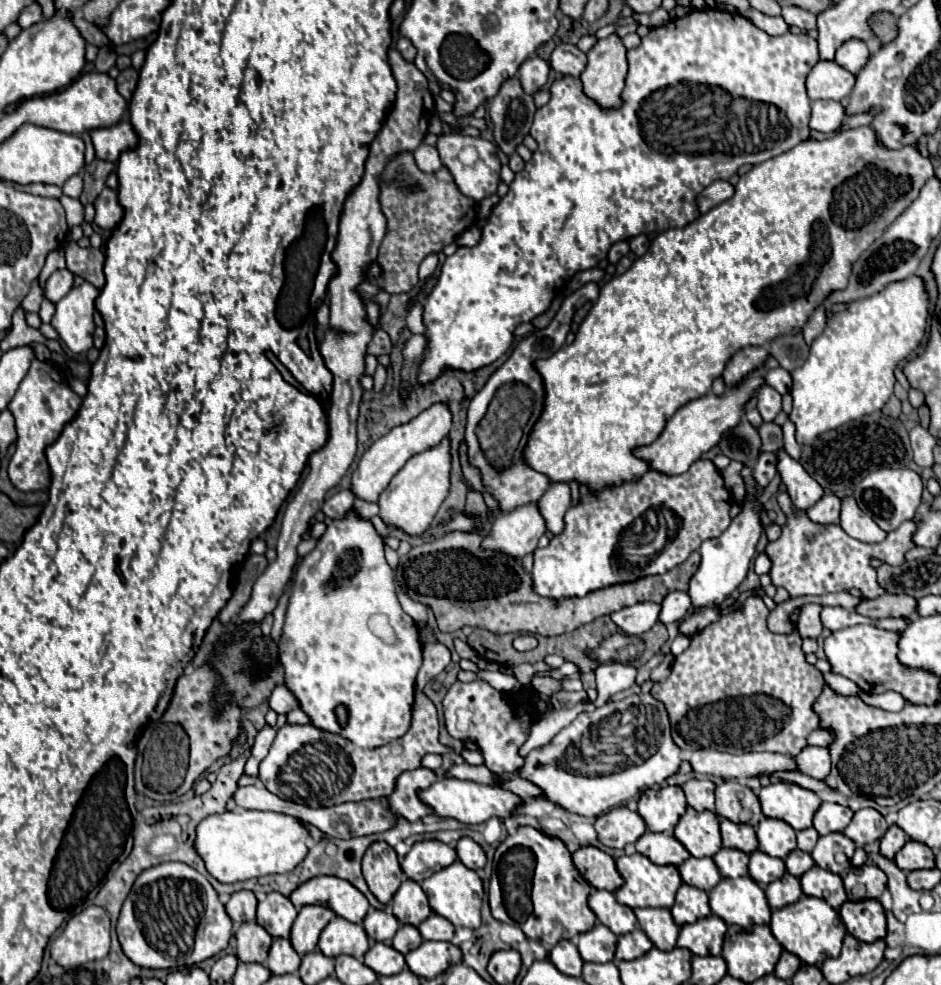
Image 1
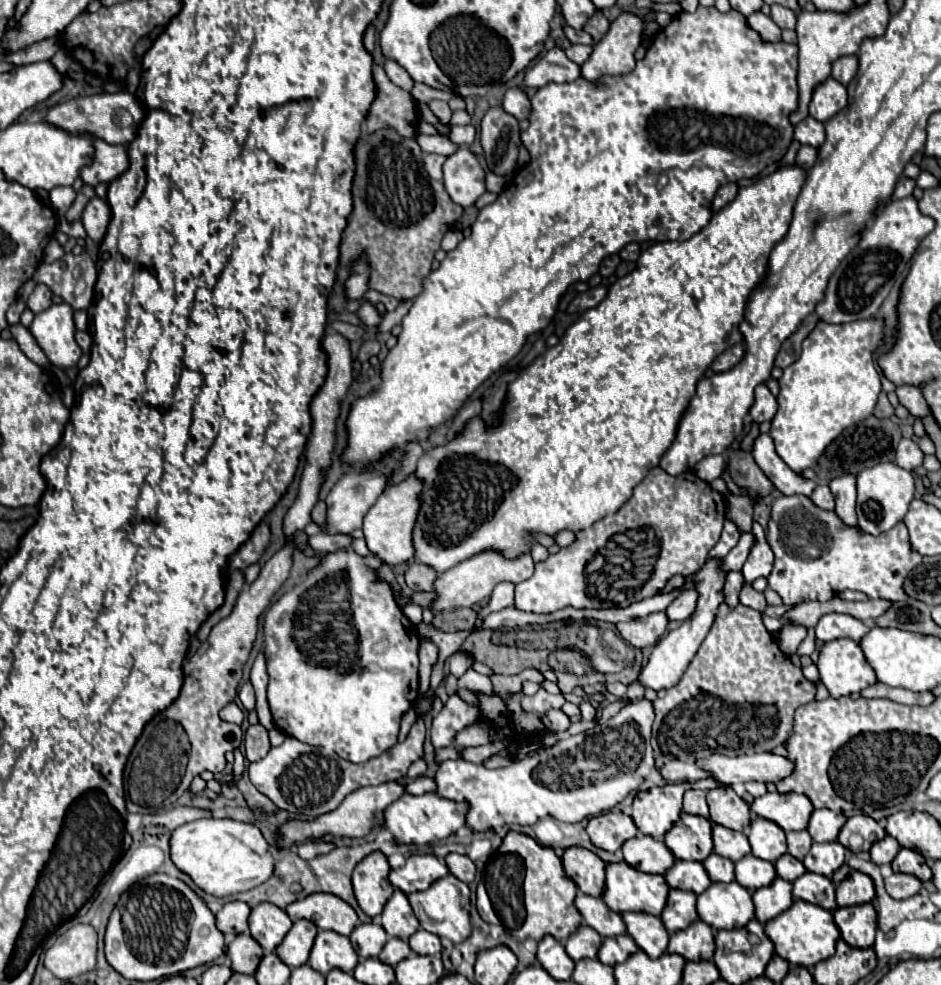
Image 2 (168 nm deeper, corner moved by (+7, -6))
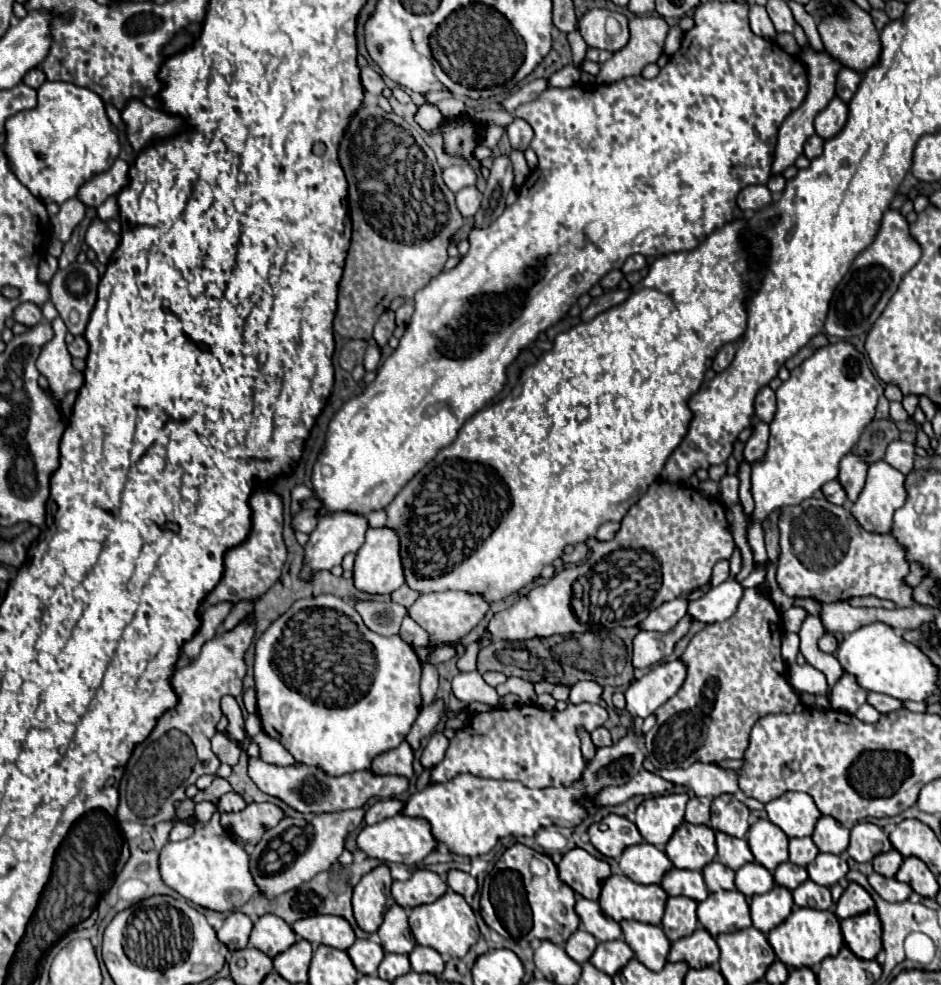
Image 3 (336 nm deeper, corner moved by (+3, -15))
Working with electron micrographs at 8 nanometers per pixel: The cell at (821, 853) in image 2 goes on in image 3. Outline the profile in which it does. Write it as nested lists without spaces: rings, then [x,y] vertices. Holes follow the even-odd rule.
[[[818,853],[818,857],[806,869],[808,869],[808,875],[810,875],[810,879],[814,883],[820,883],[824,887],[832,887],[842,877],[846,877],[848,863],[842,857],[838,857],[838,855]]]

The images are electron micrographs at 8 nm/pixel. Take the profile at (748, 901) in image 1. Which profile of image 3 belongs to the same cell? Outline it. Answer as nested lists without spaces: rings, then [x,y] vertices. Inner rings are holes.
[[[716,891],[698,903],[698,921],[712,935],[752,927],[748,901],[740,891]]]

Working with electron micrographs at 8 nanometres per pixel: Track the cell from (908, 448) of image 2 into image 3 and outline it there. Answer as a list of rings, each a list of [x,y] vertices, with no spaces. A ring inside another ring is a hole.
[[[900,439],[892,441],[886,449],[884,461],[906,475],[914,465],[914,445],[906,443],[906,441],[900,441]]]

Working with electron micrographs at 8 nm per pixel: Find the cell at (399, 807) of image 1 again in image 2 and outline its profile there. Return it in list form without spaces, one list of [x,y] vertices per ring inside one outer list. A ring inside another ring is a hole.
[[[384,782],[384,786],[366,786],[360,788],[344,798],[344,802],[328,814],[318,816],[314,822],[288,822],[280,832],[278,832],[278,842],[282,846],[294,846],[298,840],[304,840],[308,836],[322,836],[322,834],[334,834],[334,836],[350,836],[350,838],[360,838],[370,834],[372,828],[382,828],[384,822],[380,822],[380,814],[402,794],[406,792],[404,784],[400,782]]]

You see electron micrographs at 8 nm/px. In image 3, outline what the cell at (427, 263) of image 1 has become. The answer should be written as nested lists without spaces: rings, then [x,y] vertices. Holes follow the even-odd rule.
[[[386,311],[384,315],[380,315],[380,319],[376,321],[374,325],[374,341],[378,343],[380,349],[384,349],[388,345],[388,339],[392,337],[392,331],[394,331],[394,313],[392,311]]]

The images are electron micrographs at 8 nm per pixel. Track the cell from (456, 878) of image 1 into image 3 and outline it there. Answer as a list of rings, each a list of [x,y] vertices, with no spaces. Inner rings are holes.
[[[450,889],[438,901],[414,907],[408,913],[408,923],[410,923],[412,935],[418,945],[432,947],[440,955],[450,955],[450,957],[464,957],[468,953],[468,949],[478,941],[478,935],[480,935],[474,911],[464,901],[462,895],[458,895]]]

